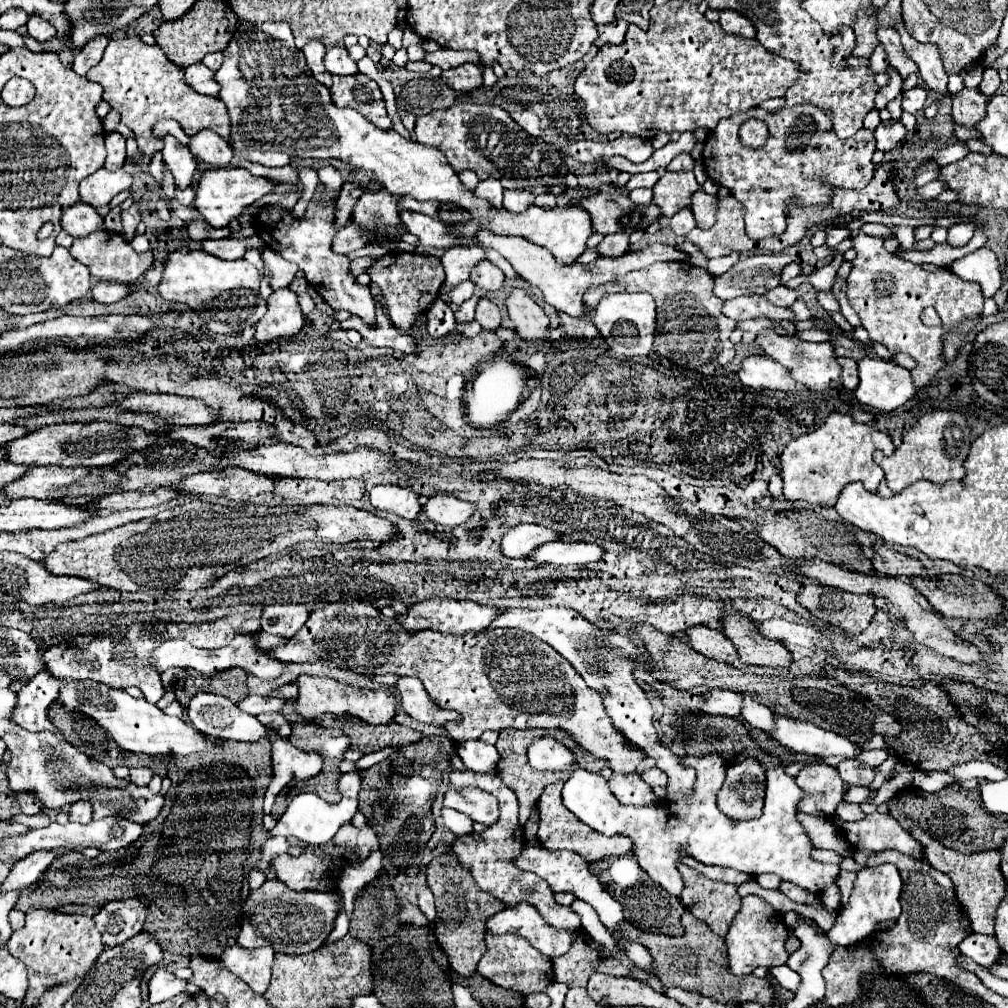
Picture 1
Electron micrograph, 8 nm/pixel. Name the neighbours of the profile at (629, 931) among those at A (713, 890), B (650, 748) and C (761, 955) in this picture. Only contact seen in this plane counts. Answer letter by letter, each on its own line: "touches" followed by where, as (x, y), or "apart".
A: touches (704, 923)
B: apart
C: touches (727, 963)

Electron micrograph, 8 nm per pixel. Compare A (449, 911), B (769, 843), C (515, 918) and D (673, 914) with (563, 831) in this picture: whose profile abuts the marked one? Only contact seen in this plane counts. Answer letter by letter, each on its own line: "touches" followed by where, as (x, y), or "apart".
A: apart
B: touches (588, 825)
C: apart
D: touches (620, 856)

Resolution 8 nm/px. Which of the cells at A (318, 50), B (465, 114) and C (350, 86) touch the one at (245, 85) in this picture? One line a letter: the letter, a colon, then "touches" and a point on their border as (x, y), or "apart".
A: touches (312, 73)
B: touches (440, 152)
C: touches (357, 111)

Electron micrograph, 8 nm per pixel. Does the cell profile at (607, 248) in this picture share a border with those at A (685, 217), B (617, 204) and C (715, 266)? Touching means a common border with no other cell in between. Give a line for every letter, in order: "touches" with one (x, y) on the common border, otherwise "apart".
A: apart
B: touches (617, 232)
C: apart

